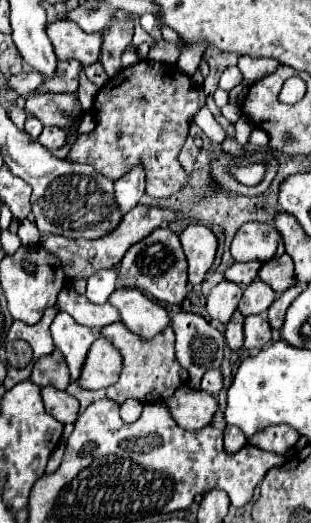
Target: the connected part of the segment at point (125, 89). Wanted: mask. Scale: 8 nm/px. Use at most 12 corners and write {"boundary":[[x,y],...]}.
{"boundary":[[140,60],[96,94],[66,156],[146,194],[188,184],[178,154],[204,92]]}

